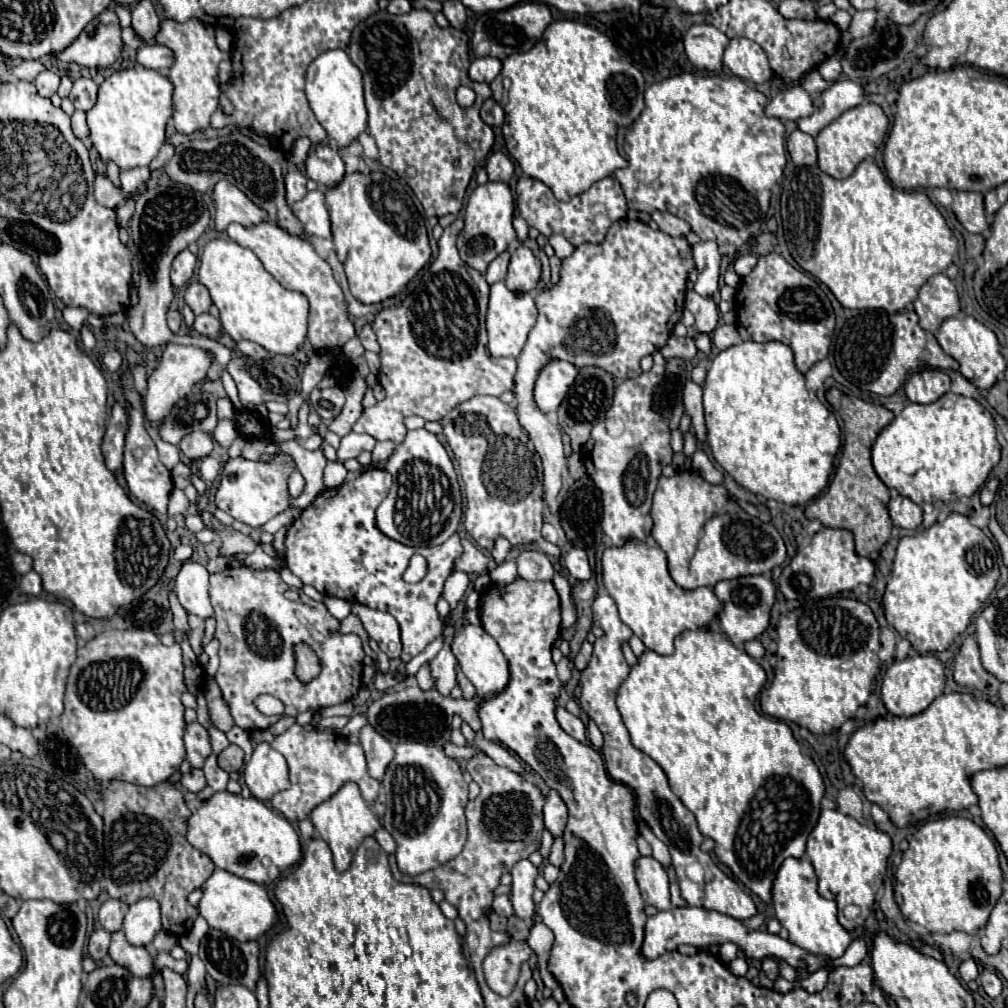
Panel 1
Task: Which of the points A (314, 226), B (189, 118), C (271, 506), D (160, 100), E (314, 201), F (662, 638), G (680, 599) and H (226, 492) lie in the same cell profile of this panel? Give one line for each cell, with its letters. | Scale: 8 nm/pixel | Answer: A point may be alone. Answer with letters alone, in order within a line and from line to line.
A E
B
C H
D
F G

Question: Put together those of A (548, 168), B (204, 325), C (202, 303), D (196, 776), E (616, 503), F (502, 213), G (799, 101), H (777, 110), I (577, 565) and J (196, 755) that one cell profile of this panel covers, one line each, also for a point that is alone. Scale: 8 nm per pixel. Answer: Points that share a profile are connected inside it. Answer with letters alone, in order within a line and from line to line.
A
B
C
D
E
F
G H
I
J

